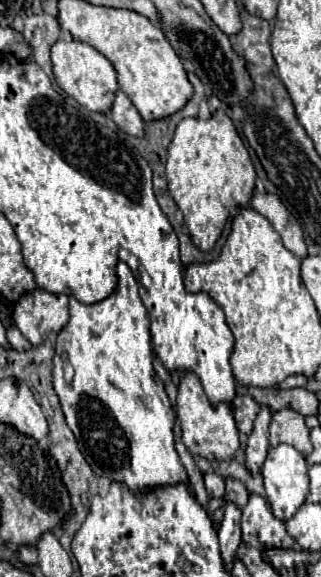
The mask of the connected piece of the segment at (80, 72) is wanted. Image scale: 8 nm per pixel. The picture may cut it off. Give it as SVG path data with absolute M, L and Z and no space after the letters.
M57 40L51 46L51 60L53 60L53 76L55 82L69 94L75 102L85 106L91 112L105 112L113 104L113 96L117 92L117 76L113 64L97 52L93 46L77 40Z

